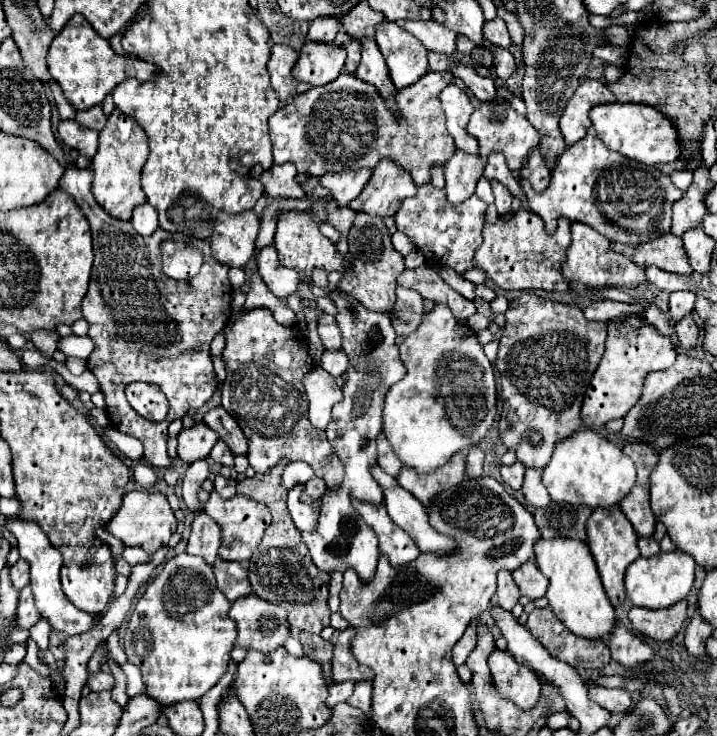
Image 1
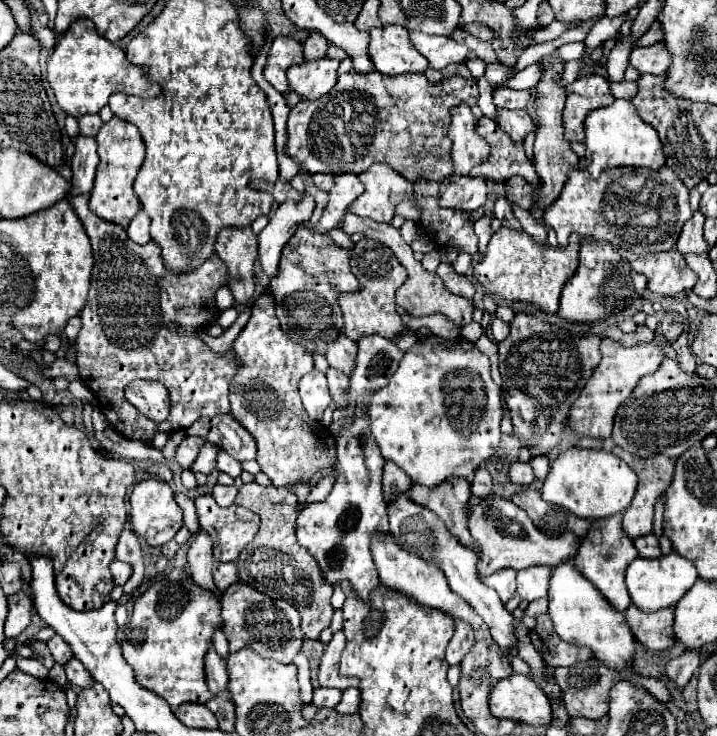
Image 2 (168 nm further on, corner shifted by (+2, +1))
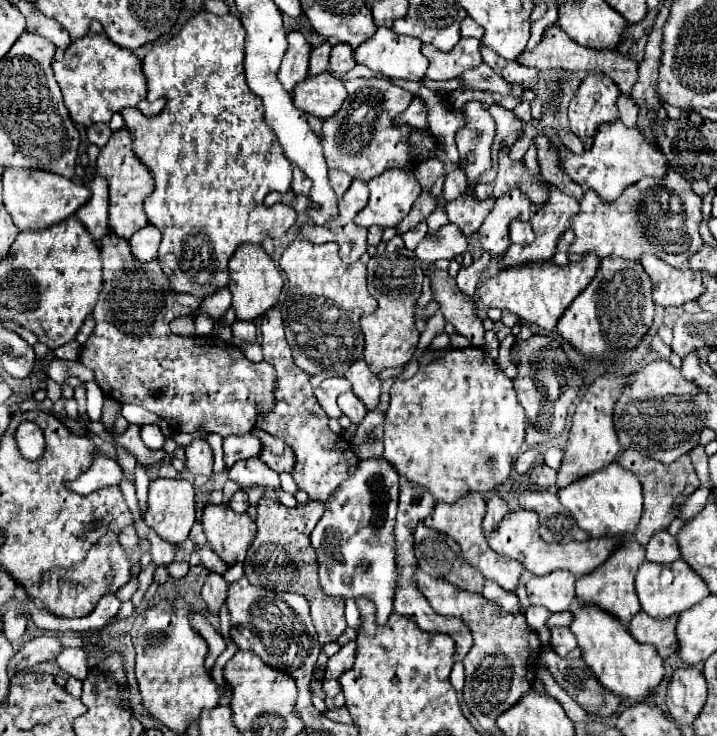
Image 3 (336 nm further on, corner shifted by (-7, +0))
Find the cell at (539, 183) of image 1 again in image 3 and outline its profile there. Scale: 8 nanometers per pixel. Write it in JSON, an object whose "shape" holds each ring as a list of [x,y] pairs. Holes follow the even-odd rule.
{"shape":[[[512,189],[510,193],[496,199],[496,207],[478,231],[480,247],[490,253],[490,257],[500,257],[510,247],[508,225],[514,219],[530,221],[530,201],[522,197],[518,189]]]}

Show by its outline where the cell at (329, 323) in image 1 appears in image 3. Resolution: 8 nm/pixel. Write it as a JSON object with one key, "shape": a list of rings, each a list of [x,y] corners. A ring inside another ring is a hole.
{"shape":[[[356,361],[346,371],[346,379],[352,383],[354,395],[358,399],[362,399],[362,403],[366,405],[366,409],[368,411],[376,411],[378,403],[380,403],[382,381],[374,373],[370,373],[368,365],[364,361]]]}

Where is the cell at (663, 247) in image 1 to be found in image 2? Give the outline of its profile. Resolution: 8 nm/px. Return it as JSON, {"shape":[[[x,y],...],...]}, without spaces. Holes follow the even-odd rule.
{"shape":[[[621,252],[635,272],[647,276],[647,288],[663,296],[679,296],[687,288],[693,288],[697,274],[687,268],[681,252],[657,252],[647,256],[637,256],[631,252]]]}

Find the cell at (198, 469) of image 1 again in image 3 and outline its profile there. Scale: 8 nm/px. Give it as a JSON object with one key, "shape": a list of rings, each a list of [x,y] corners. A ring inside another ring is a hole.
{"shape":[[[244,433],[244,435],[234,435],[224,439],[224,463],[226,467],[232,467],[240,459],[250,459],[250,457],[260,457],[262,451],[262,441],[254,433]]]}

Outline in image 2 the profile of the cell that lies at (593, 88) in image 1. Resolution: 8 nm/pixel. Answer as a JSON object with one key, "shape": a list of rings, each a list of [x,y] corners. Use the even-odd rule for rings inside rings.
{"shape":[[[599,74],[581,76],[573,84],[567,86],[567,102],[563,108],[563,128],[565,128],[565,140],[569,142],[583,142],[585,130],[583,122],[585,116],[603,106],[611,106],[615,98],[609,92],[607,78]]]}

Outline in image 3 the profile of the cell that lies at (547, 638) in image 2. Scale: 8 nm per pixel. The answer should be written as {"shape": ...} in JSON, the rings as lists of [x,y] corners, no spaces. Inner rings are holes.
{"shape":[[[552,627],[550,629],[552,637],[550,637],[550,645],[552,649],[564,657],[564,659],[576,659],[582,655],[578,643],[576,643],[576,637],[574,633],[570,631],[570,627]]]}

